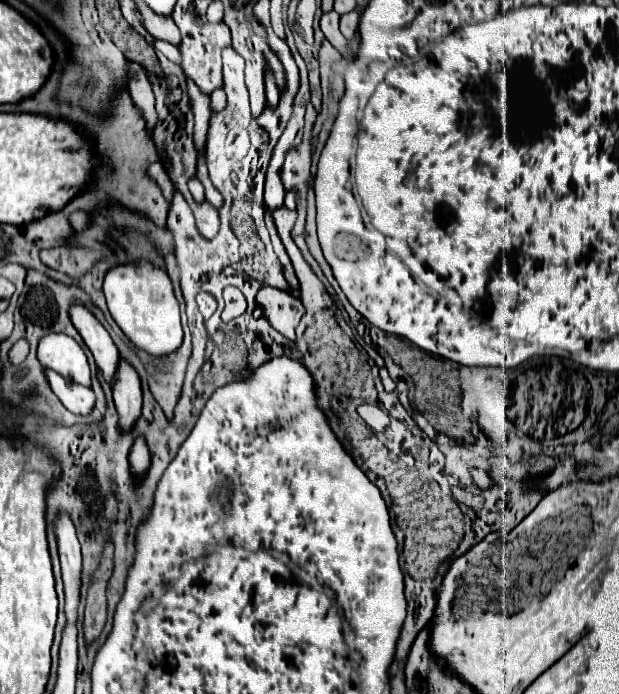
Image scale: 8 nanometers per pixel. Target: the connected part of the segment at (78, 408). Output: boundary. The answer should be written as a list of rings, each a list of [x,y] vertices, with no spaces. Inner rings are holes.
[[[46,370],[48,382],[52,386],[52,392],[58,396],[58,400],[76,416],[88,416],[94,408],[94,392],[92,388],[80,386],[76,382],[68,382],[54,370]]]

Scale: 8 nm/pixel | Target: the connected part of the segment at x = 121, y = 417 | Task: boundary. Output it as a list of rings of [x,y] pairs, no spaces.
[[[120,360],[120,368],[116,372],[114,382],[114,406],[118,412],[118,430],[130,432],[140,418],[142,410],[142,390],[140,390],[140,378],[138,374],[126,366],[124,360]]]

